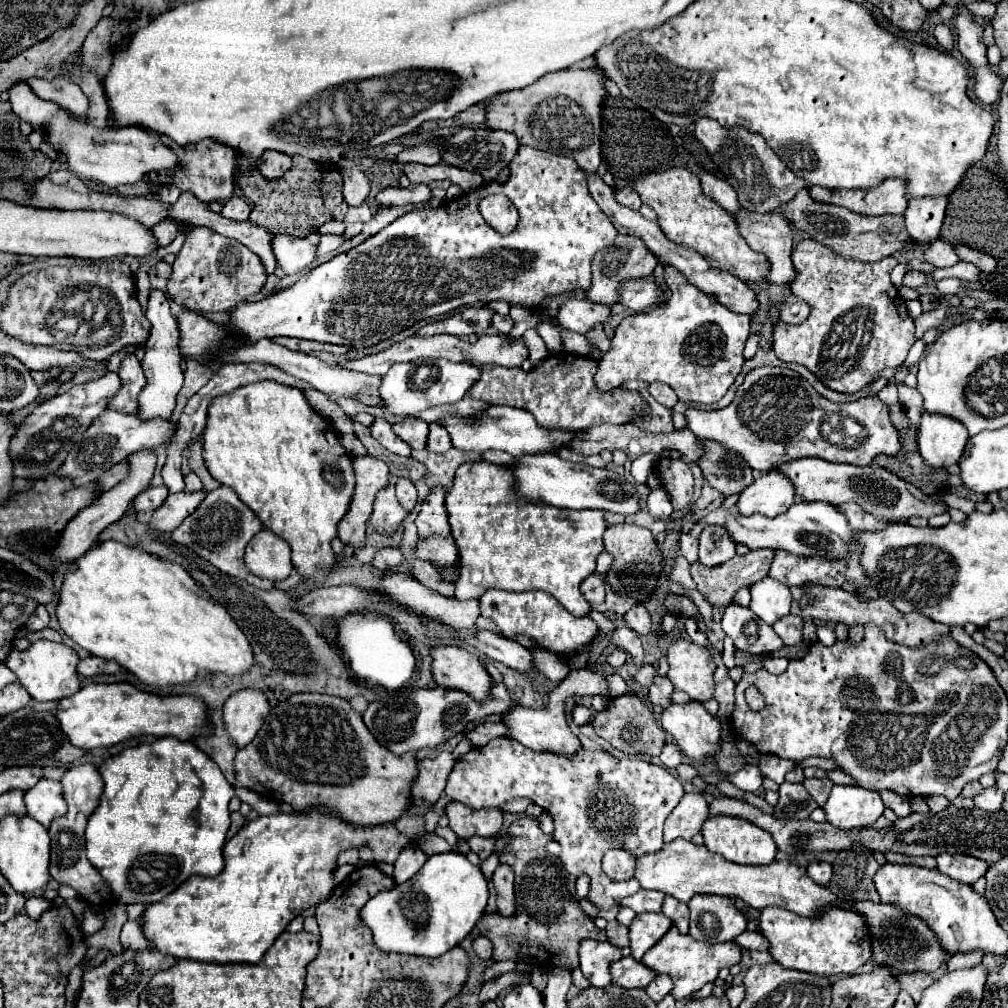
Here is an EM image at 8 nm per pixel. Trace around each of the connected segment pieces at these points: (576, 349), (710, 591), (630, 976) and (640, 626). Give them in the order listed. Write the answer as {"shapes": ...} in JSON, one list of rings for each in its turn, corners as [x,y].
{"shapes":[[[[560,327],[560,335],[562,335],[562,341],[564,341],[564,351],[568,351],[568,353],[574,353],[574,355],[590,355],[594,351],[594,345],[584,335],[566,331],[562,327]]],[[[758,549],[758,551],[750,551],[748,555],[740,557],[732,557],[730,561],[716,565],[716,567],[704,567],[700,561],[692,563],[692,579],[696,581],[696,589],[714,605],[714,607],[726,607],[730,605],[730,599],[734,597],[734,593],[742,587],[750,587],[752,583],[764,579],[770,571],[770,563],[774,559],[774,551],[770,549]]],[[[630,955],[612,963],[610,971],[612,971],[612,983],[616,983],[624,989],[632,989],[632,987],[644,989],[656,977],[656,971],[646,967],[642,961],[632,959]]],[[[634,605],[626,615],[624,615],[626,625],[636,631],[638,635],[648,635],[650,633],[650,615],[644,605]]]]}

